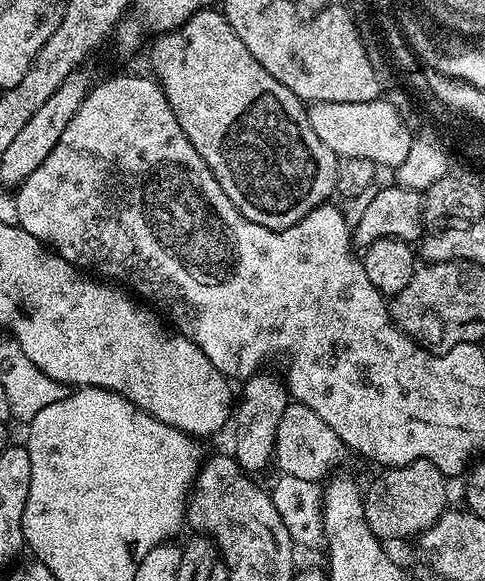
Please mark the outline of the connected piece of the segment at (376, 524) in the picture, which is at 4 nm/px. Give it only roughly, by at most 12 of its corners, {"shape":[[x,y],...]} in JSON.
{"shape":[[433,462],[383,468],[365,488],[369,530],[407,540],[448,507]]}

